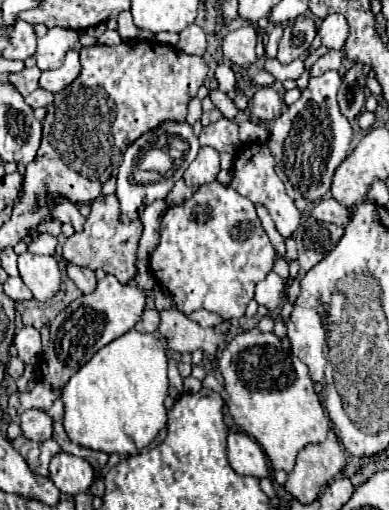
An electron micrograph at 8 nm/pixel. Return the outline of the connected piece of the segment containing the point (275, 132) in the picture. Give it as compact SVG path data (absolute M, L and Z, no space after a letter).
M328 70L318 78L312 78L298 102L288 106L282 116L272 124L266 146L274 156L274 170L284 182L292 200L304 198L308 202L320 200L332 184L336 168L344 162L352 142L352 126L340 114L336 92L340 88L340 74Z

